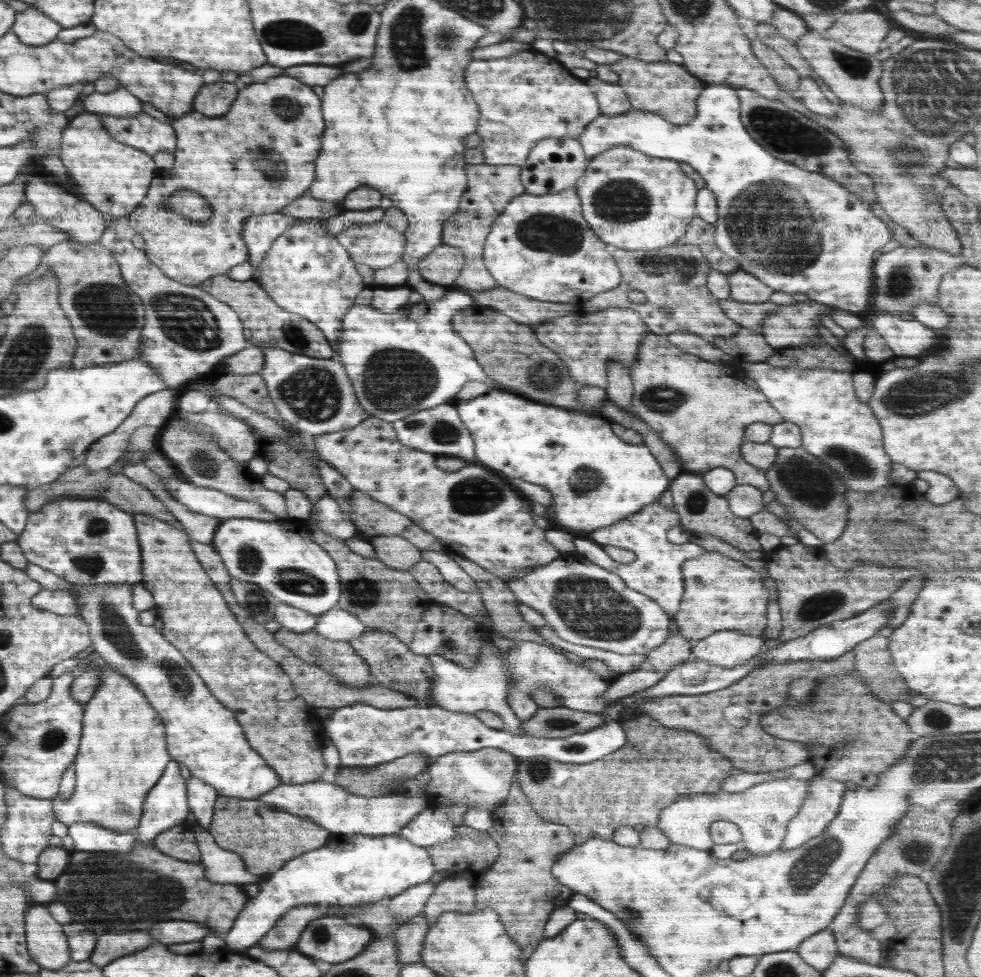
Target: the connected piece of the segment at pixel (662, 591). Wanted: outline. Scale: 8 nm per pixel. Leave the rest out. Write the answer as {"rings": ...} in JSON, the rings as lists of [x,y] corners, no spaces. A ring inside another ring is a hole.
{"rings":[[[657,501],[645,506],[642,510],[638,510],[636,514],[630,514],[628,518],[624,518],[612,526],[592,530],[590,532],[592,541],[576,537],[574,541],[575,551],[582,555],[582,558],[609,572],[616,573],[626,583],[626,586],[637,589],[638,592],[657,602],[667,616],[672,619],[679,611],[679,604],[682,595],[684,595],[682,565],[686,560],[696,558],[706,551],[694,542],[687,544],[671,544],[668,542],[666,534],[672,526],[680,526],[680,518],[676,514],[676,510],[662,506]],[[600,545],[632,550],[636,554],[636,558],[630,564],[622,564],[612,560]]]}

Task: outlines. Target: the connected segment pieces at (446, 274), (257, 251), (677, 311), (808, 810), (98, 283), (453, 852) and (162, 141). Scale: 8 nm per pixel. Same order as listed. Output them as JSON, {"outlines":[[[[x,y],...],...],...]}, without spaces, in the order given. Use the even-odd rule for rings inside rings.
{"outlines":[[[[447,244],[437,246],[419,261],[417,268],[421,278],[431,284],[453,286],[464,267],[466,256],[460,248]]],[[[278,211],[272,214],[253,216],[244,221],[242,238],[248,248],[249,262],[255,270],[254,277],[259,274],[257,264],[261,262],[262,257],[266,256],[270,245],[274,244],[278,235],[290,229],[296,223],[296,219],[298,218]]],[[[674,244],[651,251],[626,250],[610,246],[608,251],[610,251],[610,255],[614,257],[614,261],[621,271],[622,281],[617,288],[602,292],[580,305],[579,309],[582,312],[592,313],[605,309],[613,310],[614,308],[629,309],[637,312],[641,316],[641,319],[647,324],[647,328],[653,334],[667,336],[668,334],[679,331],[687,331],[699,335],[708,342],[717,337],[729,338],[739,332],[740,326],[736,325],[734,320],[730,320],[730,318],[722,312],[719,306],[719,300],[708,291],[707,277],[711,272],[711,268],[698,246]],[[632,290],[642,292],[648,300],[643,304],[633,304],[627,298],[628,292]],[[662,310],[671,310],[671,313],[669,316],[666,316],[665,313],[662,313]]],[[[816,774],[809,779],[810,791],[806,794],[800,813],[788,822],[786,834],[780,844],[782,851],[794,849],[822,834],[840,811],[846,786],[836,779],[824,779]]],[[[60,242],[46,250],[37,270],[20,278],[17,284],[27,284],[43,274],[52,273],[60,286],[60,304],[72,323],[78,346],[73,368],[109,365],[142,357],[142,331],[146,310],[141,298],[122,279],[113,254],[100,243],[74,244]]],[[[463,824],[456,827],[456,835],[450,841],[430,845],[425,849],[432,859],[434,870],[444,872],[445,880],[468,879],[474,884],[474,888],[478,888],[482,883],[485,874],[490,870],[499,853],[498,844],[489,832],[482,832]]],[[[144,112],[128,117],[102,114],[101,120],[118,142],[143,150],[146,154],[155,155],[160,151],[174,153],[176,150],[176,133],[171,123],[163,123]]]]}

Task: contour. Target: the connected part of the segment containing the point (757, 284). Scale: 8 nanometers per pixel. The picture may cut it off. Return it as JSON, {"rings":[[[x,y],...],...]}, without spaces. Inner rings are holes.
{"rings":[[[740,268],[728,274],[727,278],[730,285],[729,299],[737,302],[764,303],[769,301],[769,297],[774,292],[758,278]]]}

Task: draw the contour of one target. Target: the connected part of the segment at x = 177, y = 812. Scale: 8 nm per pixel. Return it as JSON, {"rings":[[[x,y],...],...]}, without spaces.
{"rings":[[[171,761],[145,800],[144,816],[133,830],[135,838],[142,846],[154,848],[154,838],[174,825],[185,824],[189,812],[186,781],[178,764]]]}

